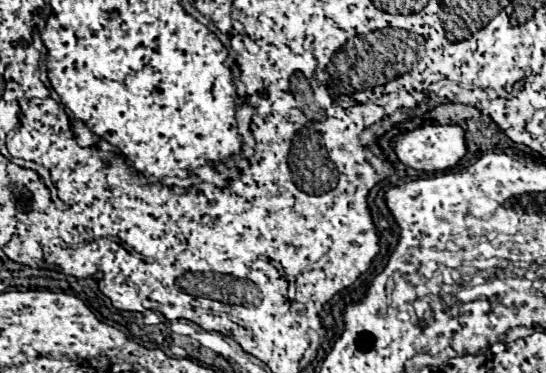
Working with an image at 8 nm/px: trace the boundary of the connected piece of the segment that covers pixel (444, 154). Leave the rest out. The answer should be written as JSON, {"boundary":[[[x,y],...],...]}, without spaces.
{"boundary":[[[422,125],[418,129],[394,135],[390,139],[390,147],[400,163],[426,173],[450,169],[466,155],[466,141],[460,125]]]}

